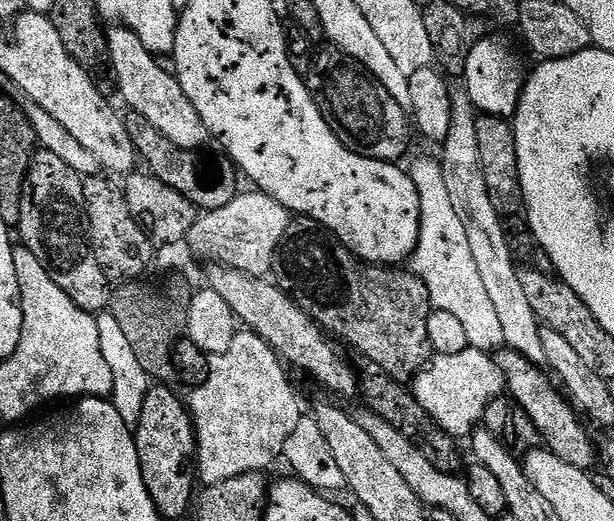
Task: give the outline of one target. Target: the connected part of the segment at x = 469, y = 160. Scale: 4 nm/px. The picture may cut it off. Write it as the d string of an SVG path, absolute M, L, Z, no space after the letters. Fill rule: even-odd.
M466 94L455 95L452 101L452 128L444 139L444 146L446 146L444 167L451 192L460 205L473 235L478 240L482 239L482 246L480 242L480 247L477 249L478 264L485 273L490 294L498 308L513 351L521 352L522 355L529 357L540 366L545 365L545 360L550 360L552 356L547 344L547 337L544 335L543 325L532 310L532 302L528 298L526 286L522 282L520 268L514 265L514 256L510 253L509 242L506 241L506 228L502 225L502 216L498 213L496 206L498 204L485 180L485 170L482 166L481 150L478 145L479 117L476 115L475 104Z

